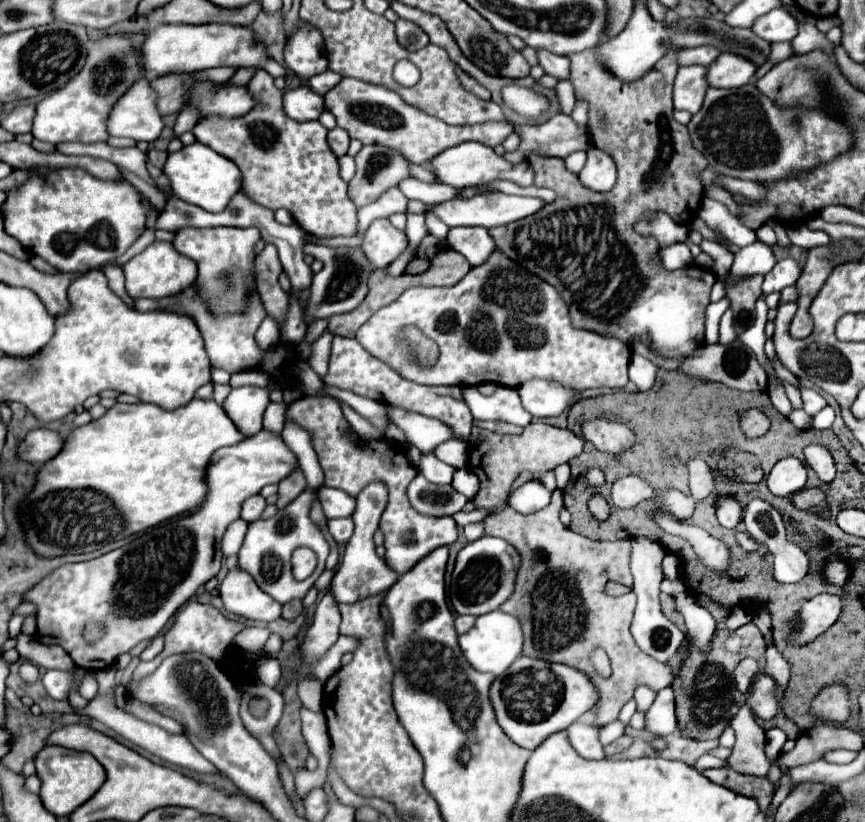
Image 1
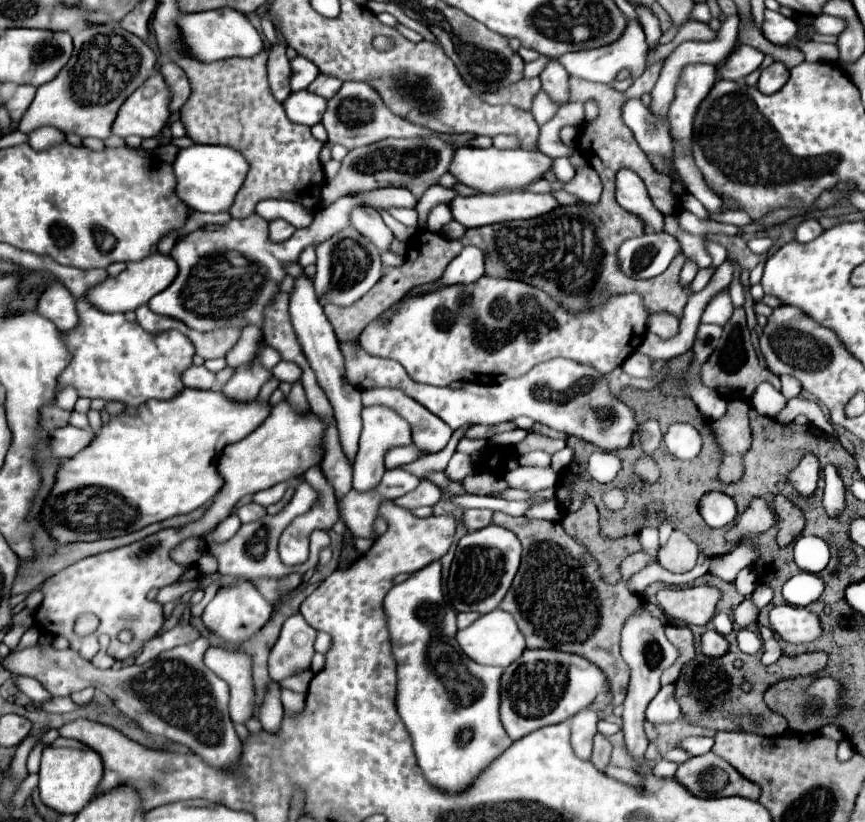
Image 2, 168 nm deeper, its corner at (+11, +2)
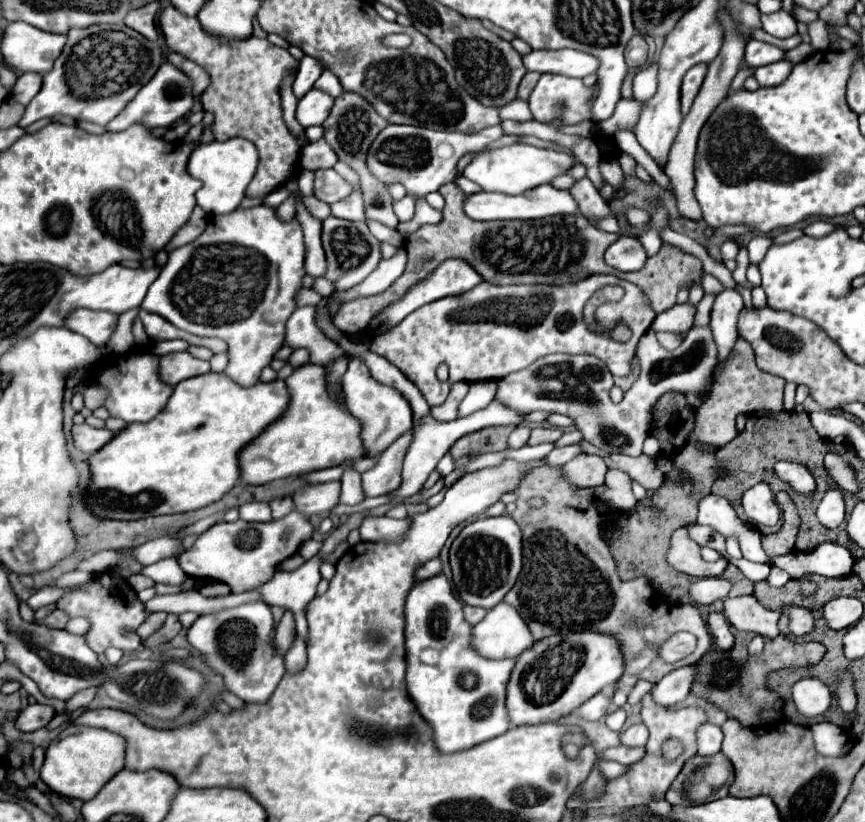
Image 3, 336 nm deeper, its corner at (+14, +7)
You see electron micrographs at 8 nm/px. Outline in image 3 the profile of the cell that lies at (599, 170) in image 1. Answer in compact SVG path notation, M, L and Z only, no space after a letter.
M588 177L576 181L576 185L570 189L570 193L574 195L574 199L578 201L580 213L588 219L588 221L600 221L608 215L612 215L612 207L610 203L606 203L602 199L602 195L596 191L596 187L592 185L592 181Z

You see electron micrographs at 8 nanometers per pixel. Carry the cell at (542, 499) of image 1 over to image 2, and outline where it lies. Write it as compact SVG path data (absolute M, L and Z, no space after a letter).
M519 466L517 470L507 472L505 480L511 488L539 492L545 488L553 488L557 484L557 474L551 468L523 468L523 466Z

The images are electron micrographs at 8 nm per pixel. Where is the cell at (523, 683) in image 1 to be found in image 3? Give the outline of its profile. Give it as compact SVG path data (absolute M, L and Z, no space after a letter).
M582 631L580 635L552 635L536 641L526 649L512 671L506 695L506 709L512 725L536 725L542 721L558 721L560 717L538 717L538 715L570 715L584 701L600 693L606 685L616 683L624 673L624 657L620 653L620 641L610 633Z

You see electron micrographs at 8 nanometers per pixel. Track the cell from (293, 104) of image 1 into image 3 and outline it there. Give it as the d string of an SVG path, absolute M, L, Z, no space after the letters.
M318 89L308 91L300 101L298 101L298 109L296 109L296 119L304 125L322 125L324 119L328 119L330 111L332 111L334 99Z

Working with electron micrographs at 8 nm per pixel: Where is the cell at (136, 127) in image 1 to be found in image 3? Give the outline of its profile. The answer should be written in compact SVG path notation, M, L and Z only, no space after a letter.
M166 61L160 65L160 71L156 71L156 77L152 77L150 83L146 83L138 91L136 99L132 99L132 103L128 103L128 107L106 125L106 129L122 131L128 129L132 123L144 123L148 127L172 127L176 121L190 115L192 105L194 105L194 93L192 93L190 77Z

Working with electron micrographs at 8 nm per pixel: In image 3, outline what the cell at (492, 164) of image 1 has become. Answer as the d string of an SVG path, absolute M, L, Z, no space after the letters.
M514 143L490 153L478 155L466 169L464 177L478 183L484 191L500 191L508 195L520 195L528 189L534 189L538 185L550 183L554 177L564 175L572 165L576 165L576 159L570 153L554 151L554 149L538 149L532 145Z

